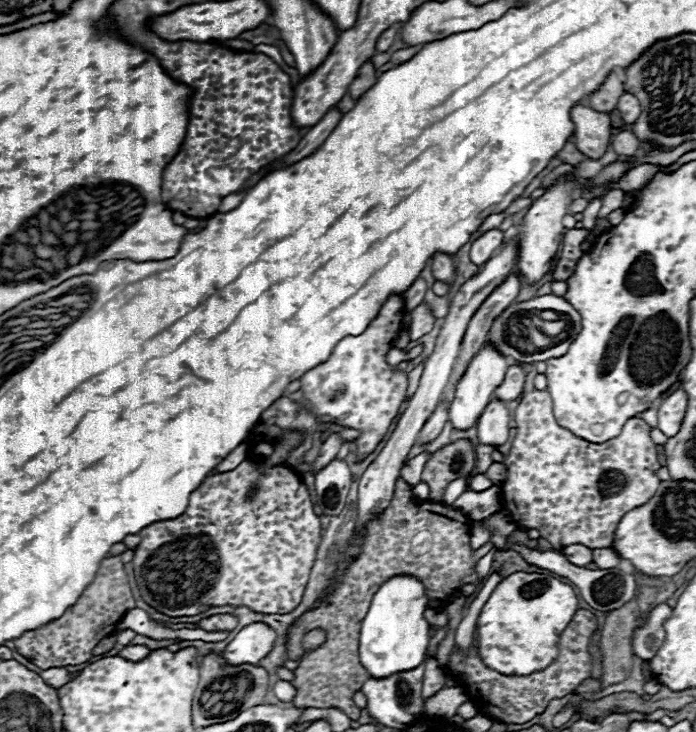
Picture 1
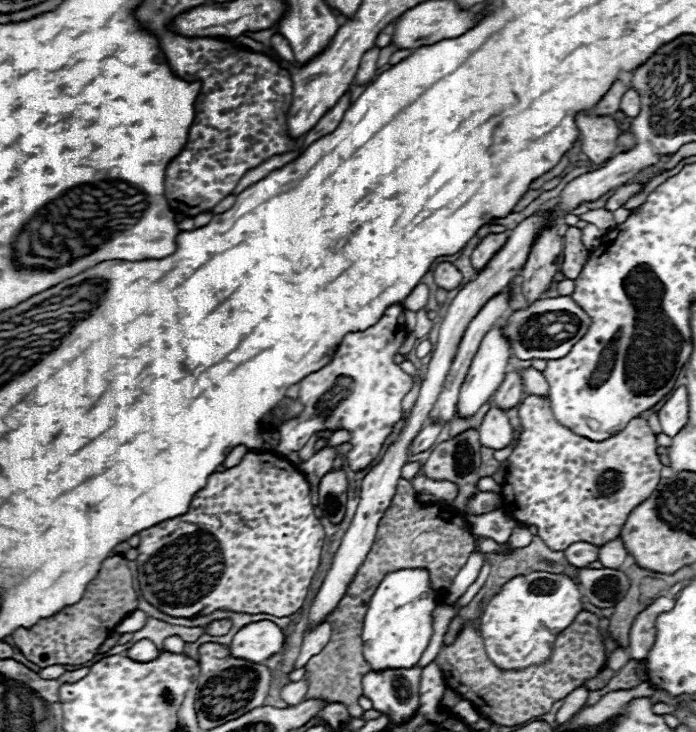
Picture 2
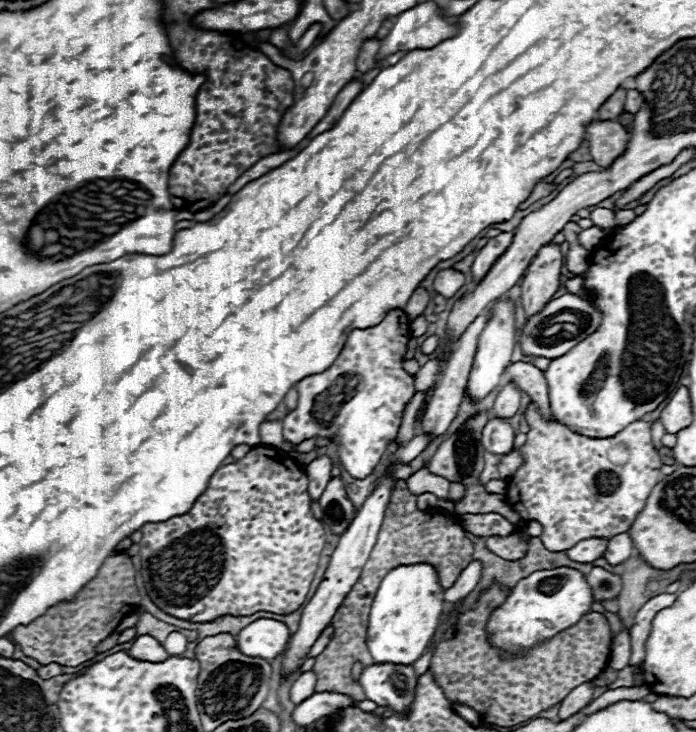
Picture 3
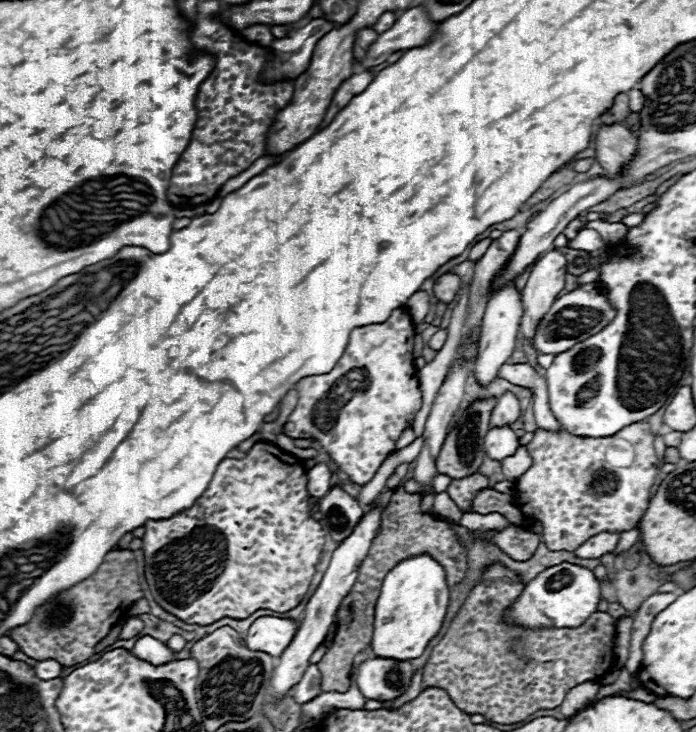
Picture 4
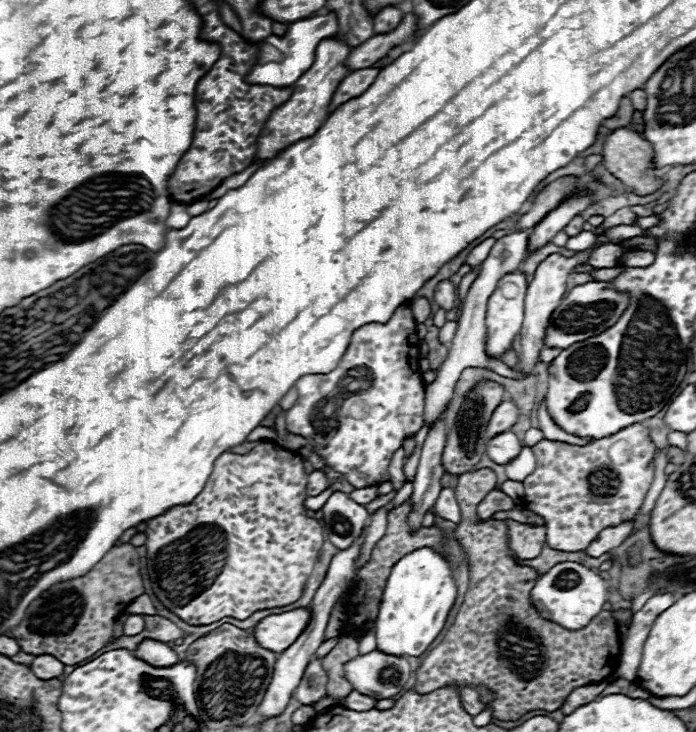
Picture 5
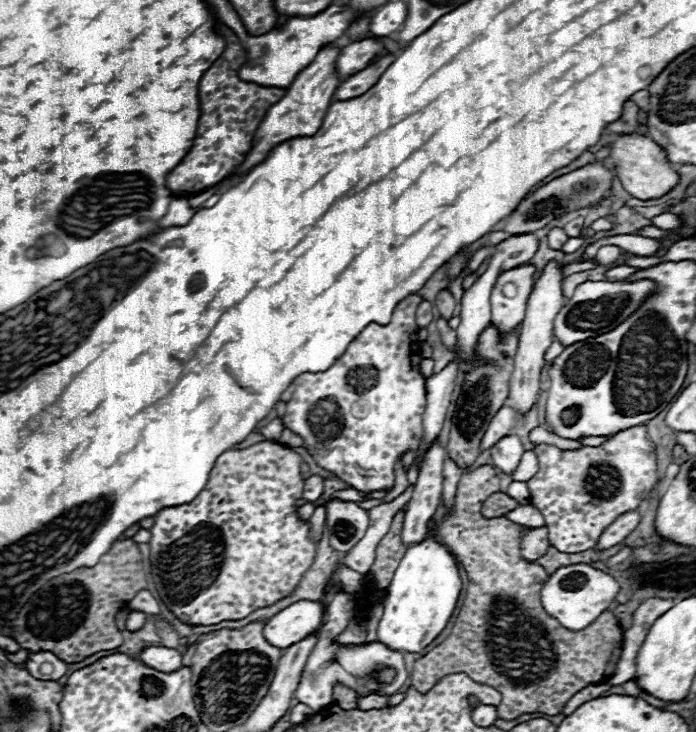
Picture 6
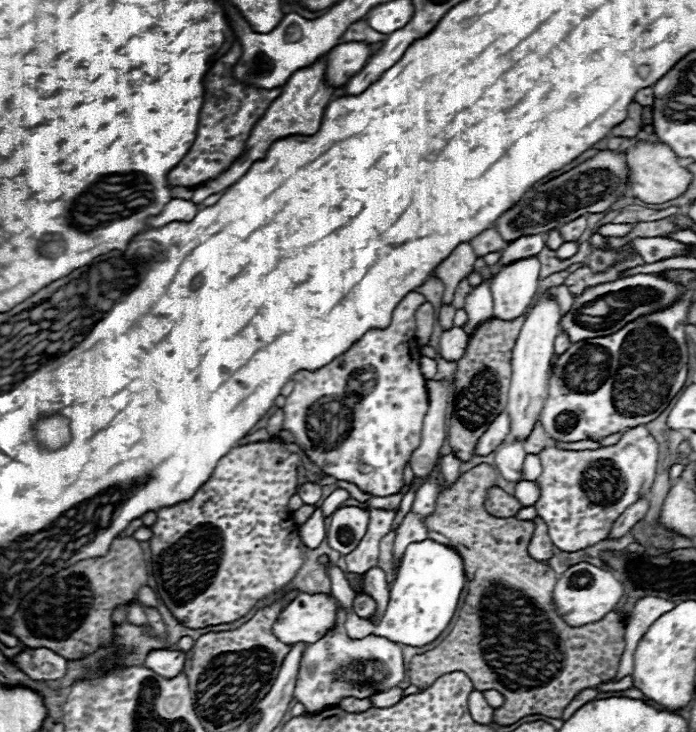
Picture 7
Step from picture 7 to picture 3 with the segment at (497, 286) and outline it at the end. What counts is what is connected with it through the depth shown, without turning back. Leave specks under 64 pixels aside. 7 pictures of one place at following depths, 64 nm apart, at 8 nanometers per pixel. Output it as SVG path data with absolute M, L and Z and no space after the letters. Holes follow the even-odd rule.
M496 300L492 306L492 316L488 324L484 326L484 332L480 334L480 344L476 348L472 372L468 378L468 392L476 398L482 400L490 390L494 390L498 384L502 384L502 374L504 368L510 364L510 356L514 350L516 342L516 308L512 300Z

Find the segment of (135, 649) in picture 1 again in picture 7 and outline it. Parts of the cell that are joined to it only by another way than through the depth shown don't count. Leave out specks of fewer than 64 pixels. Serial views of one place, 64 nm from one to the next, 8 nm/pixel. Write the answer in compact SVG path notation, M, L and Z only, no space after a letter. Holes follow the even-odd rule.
M154 650L146 658L146 668L154 670L164 678L174 678L184 670L186 654L180 650Z

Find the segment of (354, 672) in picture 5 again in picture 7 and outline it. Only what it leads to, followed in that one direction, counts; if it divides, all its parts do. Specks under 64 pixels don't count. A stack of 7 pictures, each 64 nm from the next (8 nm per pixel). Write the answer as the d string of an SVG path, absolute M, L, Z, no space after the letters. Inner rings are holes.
M341 606L338 609L334 629L326 633L326 636L320 638L318 642L308 644L308 648L304 648L304 656L300 660L300 670L298 670L296 688L294 688L294 700L304 704L308 714L316 714L316 712L322 712L324 708L338 706L340 700L348 698L348 696L368 698L372 694L386 692L404 680L404 660L402 660L400 644L396 644L392 640L384 640L382 636L374 634L360 640L350 639L342 626L346 620L346 611ZM366 662L372 664L372 668L374 668L372 672L376 672L376 676L366 678L364 684L360 684L360 682L346 684L342 680L340 670L344 668L344 664L366 664Z

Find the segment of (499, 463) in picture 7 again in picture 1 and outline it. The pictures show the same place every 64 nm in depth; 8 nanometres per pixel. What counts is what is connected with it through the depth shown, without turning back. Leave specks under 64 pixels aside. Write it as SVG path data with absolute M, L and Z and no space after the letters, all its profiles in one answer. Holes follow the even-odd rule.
M492 398L486 410L480 416L478 424L478 442L480 444L490 444L490 446L500 446L508 440L510 434L510 414L504 402L498 398Z

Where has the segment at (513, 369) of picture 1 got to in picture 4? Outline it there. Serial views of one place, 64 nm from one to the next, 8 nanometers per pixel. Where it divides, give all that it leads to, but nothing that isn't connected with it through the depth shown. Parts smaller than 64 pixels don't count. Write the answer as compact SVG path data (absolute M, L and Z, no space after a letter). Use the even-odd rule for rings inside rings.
M506 392L498 398L494 410L492 410L492 418L490 418L490 428L496 426L510 426L512 422L516 422L520 418L520 404L516 400L514 394Z

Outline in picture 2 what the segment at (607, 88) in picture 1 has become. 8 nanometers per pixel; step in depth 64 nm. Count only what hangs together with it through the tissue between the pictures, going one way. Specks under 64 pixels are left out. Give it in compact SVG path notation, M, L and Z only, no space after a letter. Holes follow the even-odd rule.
M616 80L614 86L610 88L610 92L590 110L590 114L592 116L612 116L612 114L616 114L620 110L620 100L622 100L626 90L628 88L620 80Z

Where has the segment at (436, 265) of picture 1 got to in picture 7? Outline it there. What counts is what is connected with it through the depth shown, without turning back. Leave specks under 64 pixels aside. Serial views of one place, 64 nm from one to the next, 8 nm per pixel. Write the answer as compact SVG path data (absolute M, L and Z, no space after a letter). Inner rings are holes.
M442 306L440 314L438 314L438 324L442 326L442 330L450 330L454 326L454 306Z

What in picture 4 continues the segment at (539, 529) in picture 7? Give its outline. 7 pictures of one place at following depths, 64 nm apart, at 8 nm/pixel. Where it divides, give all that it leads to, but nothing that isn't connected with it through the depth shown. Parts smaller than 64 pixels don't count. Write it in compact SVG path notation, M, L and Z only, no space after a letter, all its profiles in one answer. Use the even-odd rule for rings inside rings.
M508 524L506 530L502 530L498 536L494 536L496 546L506 552L514 560L528 560L534 556L542 536L516 524Z

